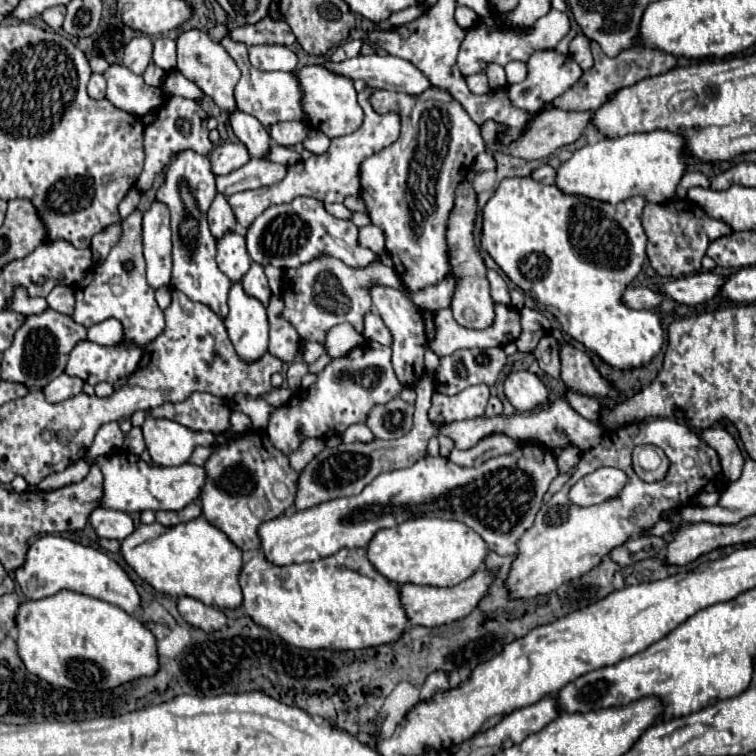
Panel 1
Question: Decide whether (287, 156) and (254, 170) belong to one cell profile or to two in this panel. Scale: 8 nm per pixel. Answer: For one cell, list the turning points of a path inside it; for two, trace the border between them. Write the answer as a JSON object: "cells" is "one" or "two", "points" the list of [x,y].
{"cells":"two","points":[[267,158],[269,161],[273,161],[273,163],[285,165],[286,168]]}

